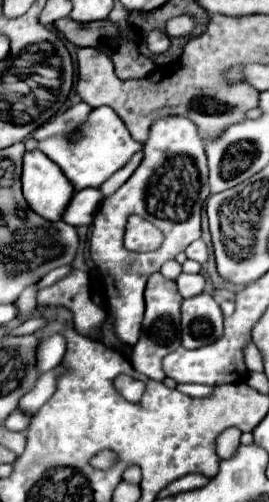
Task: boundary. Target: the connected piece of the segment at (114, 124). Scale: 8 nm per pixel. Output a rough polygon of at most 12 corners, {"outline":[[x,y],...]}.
{"outline":[[112,108],[38,148],[74,190],[98,188],[142,144]]}

